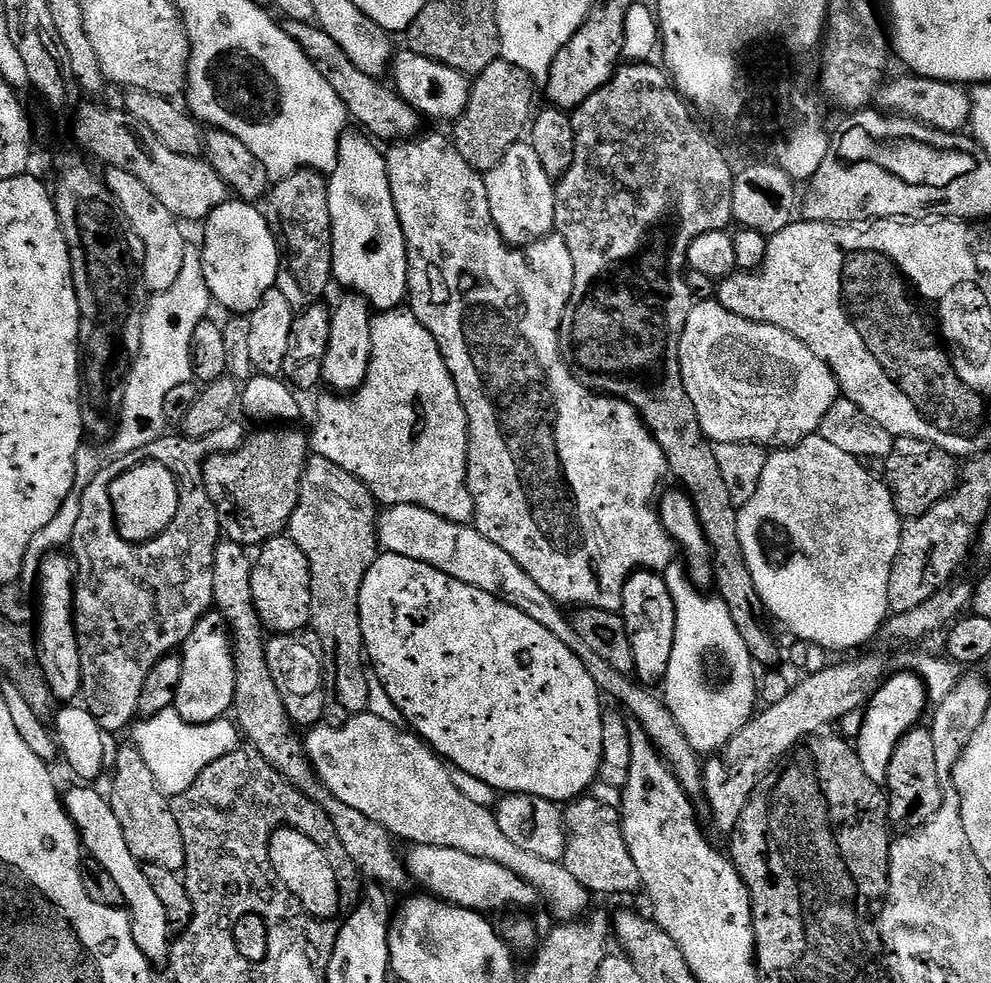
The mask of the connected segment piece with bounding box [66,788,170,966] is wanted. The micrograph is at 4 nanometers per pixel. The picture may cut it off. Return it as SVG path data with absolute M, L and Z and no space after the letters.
M84 788L76 792L72 797L67 797L66 807L69 816L76 823L76 830L80 834L80 842L83 851L96 859L96 868L104 868L118 882L118 888L122 890L127 909L132 918L132 933L134 942L142 950L145 958L153 965L167 965L169 963L170 937L168 930L170 923L166 906L162 906L157 891L150 884L147 874L144 872L144 864L130 850L130 842L122 828L122 822L118 820L118 814L112 808L111 799L99 796L96 792Z

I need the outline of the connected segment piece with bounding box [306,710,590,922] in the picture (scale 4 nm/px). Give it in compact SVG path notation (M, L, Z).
M371 710L353 715L349 720L352 721L345 728L316 726L306 736L308 759L334 798L346 802L346 806L354 806L358 814L366 814L366 818L378 822L393 837L409 840L409 845L462 850L506 866L506 870L521 876L543 899L545 896L552 903L552 910L560 919L557 921L572 922L583 917L580 915L587 910L590 899L588 889L583 888L563 863L538 858L538 854L514 846L502 834L495 811L470 802L454 786L449 765L419 736L378 718Z

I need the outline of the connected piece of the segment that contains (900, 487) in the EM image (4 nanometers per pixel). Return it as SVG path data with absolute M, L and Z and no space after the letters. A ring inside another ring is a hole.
M901 439L894 454L887 457L886 464L886 483L892 489L896 508L904 518L926 515L938 501L946 499L956 491L961 479L960 472L956 469L957 457L938 446L927 444L924 440Z

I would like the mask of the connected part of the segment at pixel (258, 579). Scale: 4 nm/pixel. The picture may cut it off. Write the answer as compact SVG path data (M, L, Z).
M281 534L272 540L267 540L259 549L259 552L252 566L252 597L254 598L254 607L260 613L261 624L264 625L265 629L271 630L276 634L303 633L303 628L307 624L309 627L314 620L312 567L306 558L306 554L287 534Z

